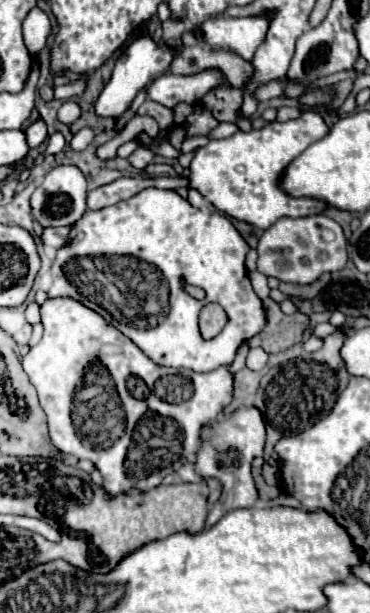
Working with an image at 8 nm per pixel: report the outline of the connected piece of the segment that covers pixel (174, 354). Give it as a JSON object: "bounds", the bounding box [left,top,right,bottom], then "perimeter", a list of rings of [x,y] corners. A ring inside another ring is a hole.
{"bounds":[50,188,266,372],"perimeter":[[[144,188],[134,198],[122,200],[114,206],[108,206],[106,210],[86,212],[76,224],[72,224],[70,232],[72,242],[58,250],[56,260],[52,264],[52,288],[50,298],[56,296],[70,296],[84,306],[92,308],[100,316],[104,316],[112,326],[116,326],[122,334],[126,334],[150,360],[154,360],[160,366],[172,366],[172,368],[188,368],[196,372],[210,372],[218,366],[228,366],[234,362],[236,350],[240,344],[250,340],[252,336],[260,334],[266,324],[266,308],[264,302],[258,298],[258,294],[252,290],[248,270],[246,270],[246,254],[250,252],[250,246],[240,236],[240,232],[234,228],[228,216],[220,212],[204,212],[200,208],[194,208],[188,200],[180,198],[174,190],[160,190],[160,188]],[[182,280],[186,284],[198,286],[206,292],[206,298],[196,300],[192,298],[184,288]],[[168,282],[168,316],[162,322],[162,302],[164,298],[164,284]],[[112,284],[126,284],[126,290],[118,296],[118,300],[112,302]],[[218,302],[226,314],[228,324],[224,330],[210,342],[202,340],[198,332],[198,314],[202,306]]]}

